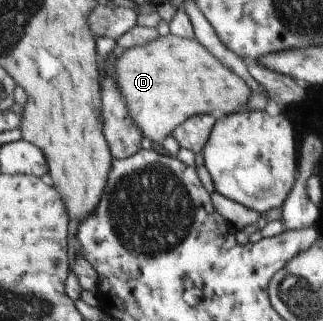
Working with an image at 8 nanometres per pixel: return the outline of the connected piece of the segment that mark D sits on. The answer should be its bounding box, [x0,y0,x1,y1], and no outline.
[114,33,250,147]

